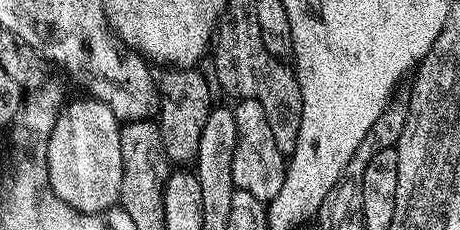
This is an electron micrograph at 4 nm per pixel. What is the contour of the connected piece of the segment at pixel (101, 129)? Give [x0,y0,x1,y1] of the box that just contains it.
[45,99,124,213]

